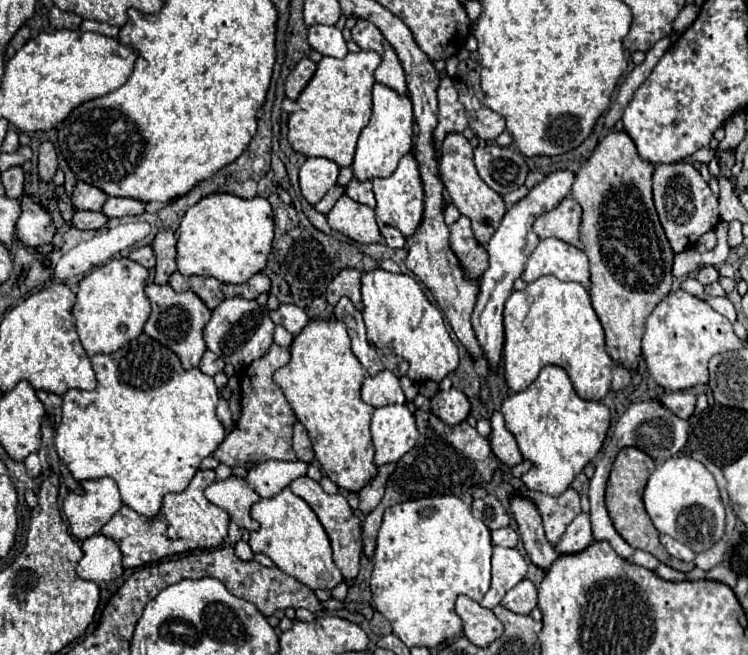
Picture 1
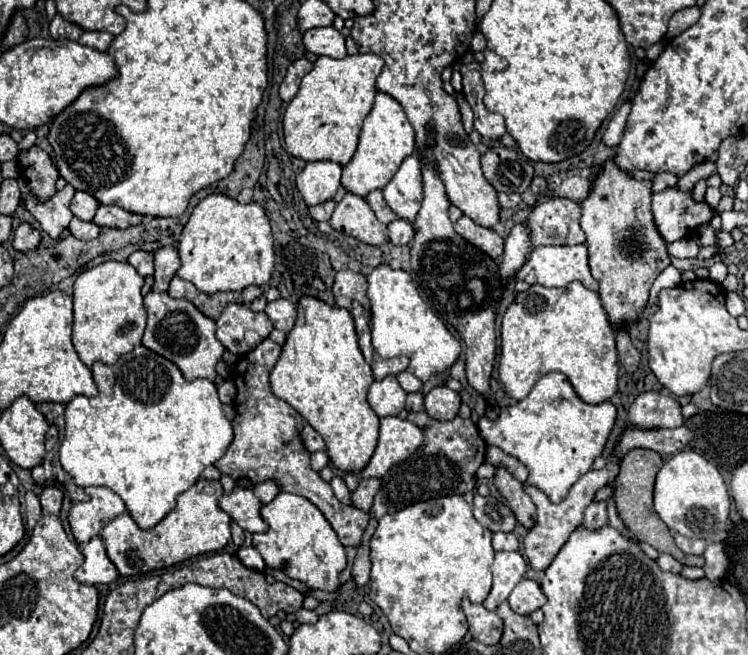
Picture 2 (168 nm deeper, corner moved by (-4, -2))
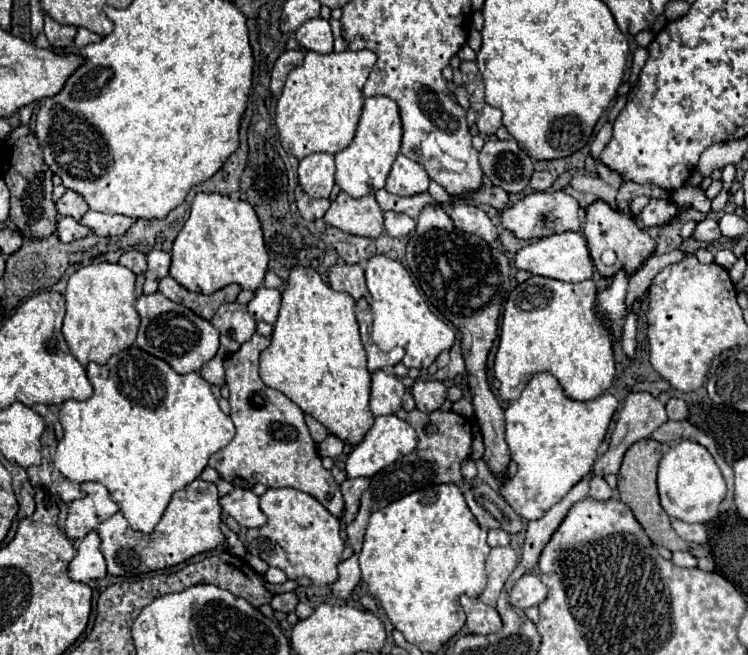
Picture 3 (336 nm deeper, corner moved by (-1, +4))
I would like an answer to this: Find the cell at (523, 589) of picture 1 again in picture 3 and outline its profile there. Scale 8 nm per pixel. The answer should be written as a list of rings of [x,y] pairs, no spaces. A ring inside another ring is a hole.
[[[532,572],[524,574],[524,576],[514,584],[514,588],[512,588],[512,592],[510,592],[510,602],[512,602],[512,606],[522,608],[522,610],[526,610],[526,608],[530,608],[530,606],[538,606],[538,604],[544,602],[544,600],[546,600],[546,586],[544,586],[542,580],[540,580],[536,574],[532,574]]]

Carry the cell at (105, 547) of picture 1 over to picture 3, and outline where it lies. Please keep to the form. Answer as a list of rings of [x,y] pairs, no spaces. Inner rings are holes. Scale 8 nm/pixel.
[[[90,532],[78,546],[78,554],[68,566],[68,576],[76,582],[100,580],[106,576],[106,562],[100,552],[100,536]]]

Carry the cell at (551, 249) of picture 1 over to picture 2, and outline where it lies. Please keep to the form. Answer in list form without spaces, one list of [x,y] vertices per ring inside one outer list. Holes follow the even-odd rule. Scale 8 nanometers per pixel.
[[[539,246],[533,248],[529,260],[517,274],[527,284],[567,286],[579,280],[589,290],[597,290],[597,280],[589,272],[587,248],[579,246]]]

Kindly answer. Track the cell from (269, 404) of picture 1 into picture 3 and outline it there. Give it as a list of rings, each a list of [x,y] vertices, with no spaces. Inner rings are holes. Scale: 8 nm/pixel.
[[[254,334],[232,356],[224,360],[226,386],[230,390],[230,418],[234,422],[234,438],[210,456],[208,466],[214,468],[222,480],[244,478],[250,484],[264,484],[268,488],[296,488],[314,496],[334,516],[342,516],[344,500],[340,486],[320,462],[316,442],[304,422],[304,412],[298,404],[282,392],[266,386],[258,376],[258,356],[270,344],[268,338]]]

